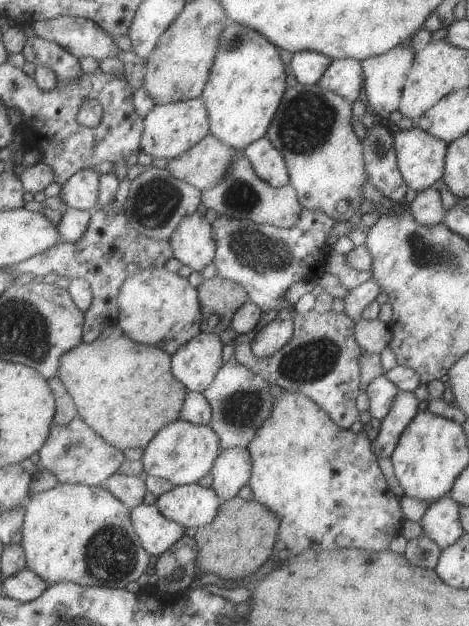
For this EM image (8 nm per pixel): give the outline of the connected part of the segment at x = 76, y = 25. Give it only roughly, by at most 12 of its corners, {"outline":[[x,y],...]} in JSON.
{"outline":[[61,16],[32,24],[34,36],[101,63],[122,54],[102,25]]}

